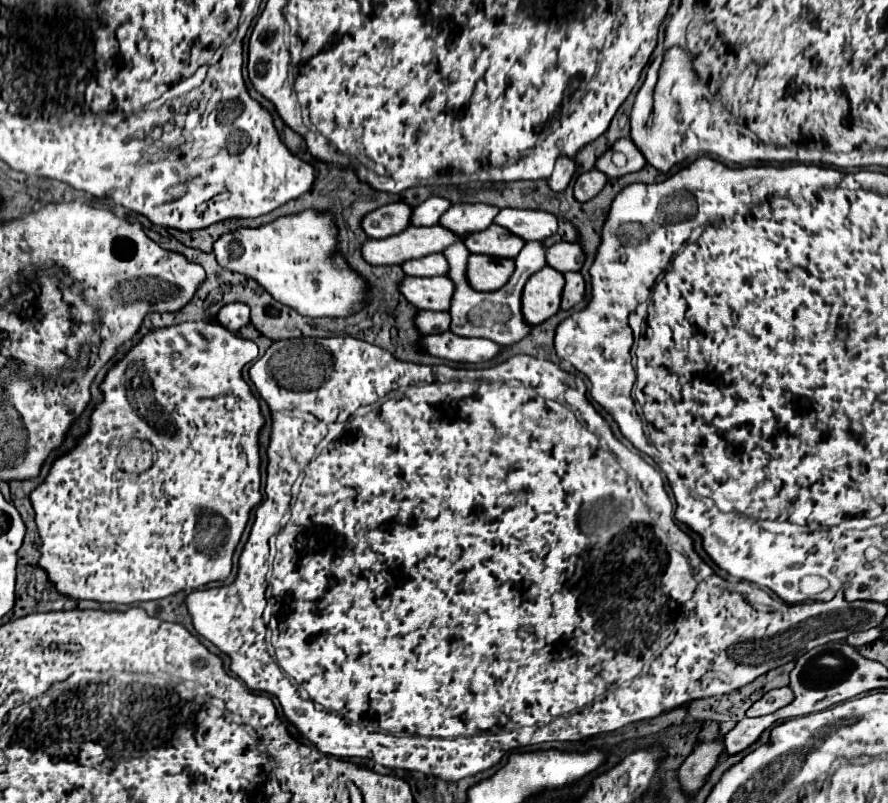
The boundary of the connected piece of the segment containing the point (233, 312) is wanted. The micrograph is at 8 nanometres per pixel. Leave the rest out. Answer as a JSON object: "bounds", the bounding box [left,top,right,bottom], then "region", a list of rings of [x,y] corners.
{"bounds":[217,302,249,332],"region":[[[233,302],[227,304],[219,310],[217,320],[221,326],[225,326],[231,332],[237,332],[241,326],[245,326],[249,322],[249,306],[243,302]]]}

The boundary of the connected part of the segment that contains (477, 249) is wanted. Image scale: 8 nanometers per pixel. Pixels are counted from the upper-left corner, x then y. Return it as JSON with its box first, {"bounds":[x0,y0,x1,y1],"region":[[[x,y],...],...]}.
{"bounds":[463,224,525,258],"region":[[[497,224],[477,234],[467,234],[463,238],[463,244],[471,254],[485,254],[491,258],[517,258],[519,250],[525,246],[521,238],[509,234],[505,228]]]}

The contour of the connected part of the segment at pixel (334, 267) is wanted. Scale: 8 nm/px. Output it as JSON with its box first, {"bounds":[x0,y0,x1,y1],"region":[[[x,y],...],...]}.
{"bounds":[213,210,365,316],"region":[[[305,210],[301,214],[283,216],[277,218],[271,224],[265,224],[261,228],[239,228],[237,232],[221,236],[213,244],[213,254],[225,270],[241,272],[245,276],[255,278],[273,298],[283,302],[285,306],[291,306],[301,316],[345,316],[361,310],[365,306],[365,280],[357,278],[349,266],[345,266],[345,260],[335,254],[337,248],[337,228],[333,226],[331,214],[319,214],[315,210]]]}

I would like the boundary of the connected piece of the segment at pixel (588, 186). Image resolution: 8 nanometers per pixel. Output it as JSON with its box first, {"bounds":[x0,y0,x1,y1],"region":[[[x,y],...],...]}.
{"bounds":[573,170,607,202],"region":[[[589,170],[585,174],[581,174],[577,180],[575,180],[575,186],[573,186],[573,196],[577,202],[587,202],[591,198],[595,198],[595,194],[599,194],[605,186],[607,178],[605,174],[601,174],[599,170]]]}

